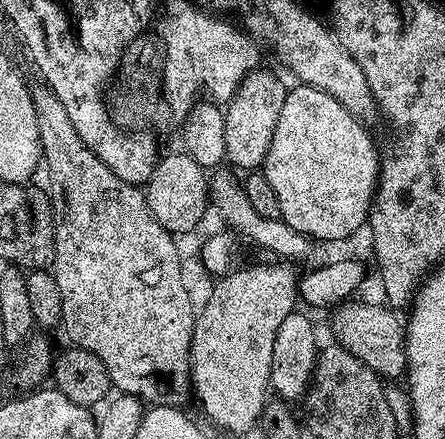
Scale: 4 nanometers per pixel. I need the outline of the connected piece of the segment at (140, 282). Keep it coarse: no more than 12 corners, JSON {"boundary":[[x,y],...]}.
{"boundary":[[33,85],[71,345],[193,397],[177,239]]}

